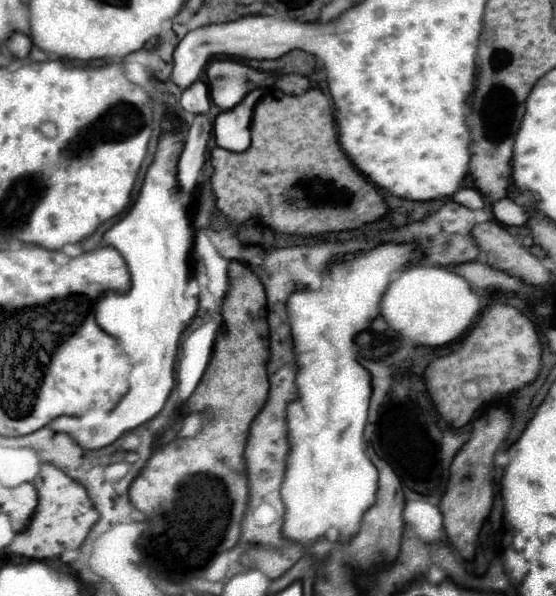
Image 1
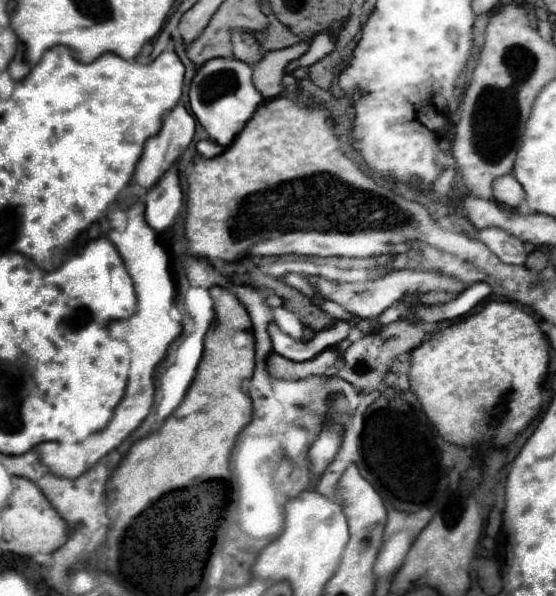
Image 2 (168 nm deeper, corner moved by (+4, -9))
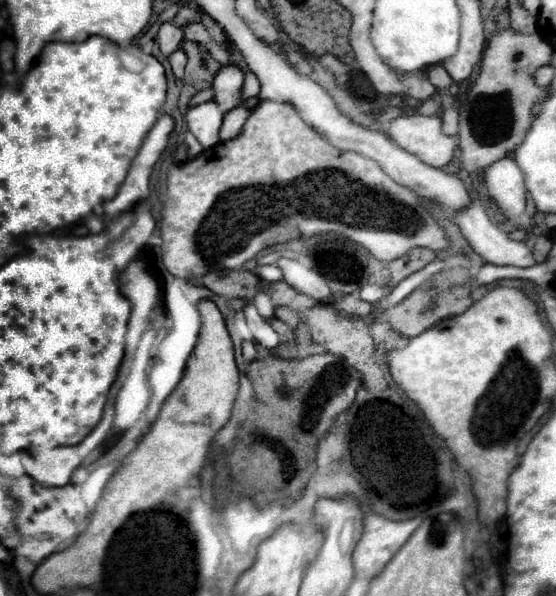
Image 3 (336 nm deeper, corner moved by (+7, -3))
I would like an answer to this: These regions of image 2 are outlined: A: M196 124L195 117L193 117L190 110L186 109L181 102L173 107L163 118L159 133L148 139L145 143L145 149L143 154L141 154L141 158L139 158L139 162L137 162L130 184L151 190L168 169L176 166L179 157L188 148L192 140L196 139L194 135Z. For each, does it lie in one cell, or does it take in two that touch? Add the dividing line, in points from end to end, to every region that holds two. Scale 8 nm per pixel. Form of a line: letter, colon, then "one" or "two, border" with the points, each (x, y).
A: one

